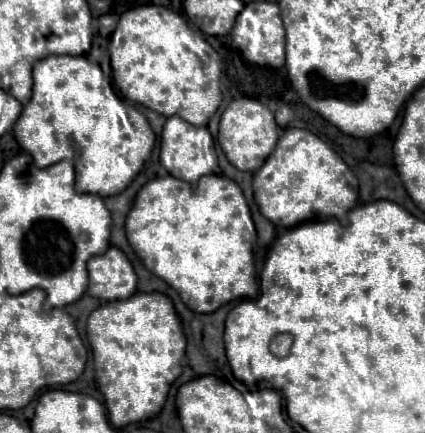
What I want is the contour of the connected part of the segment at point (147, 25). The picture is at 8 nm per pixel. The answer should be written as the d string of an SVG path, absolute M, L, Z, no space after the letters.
M140 6L124 12L120 22L110 36L110 62L112 62L112 78L114 86L120 94L136 104L142 104L162 116L180 116L196 126L206 126L210 116L218 110L222 102L220 92L220 56L218 52L204 40L198 28L192 28L184 16L164 8L164 6Z

